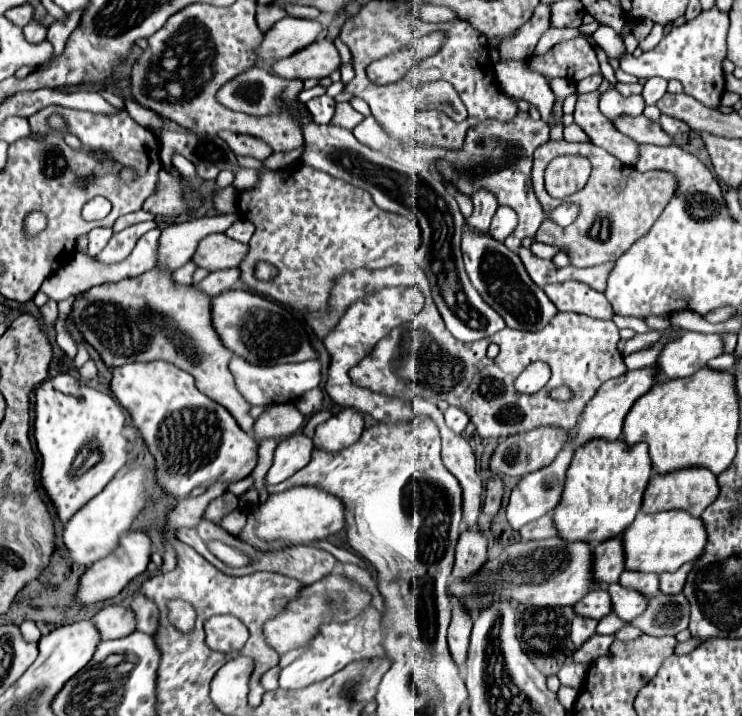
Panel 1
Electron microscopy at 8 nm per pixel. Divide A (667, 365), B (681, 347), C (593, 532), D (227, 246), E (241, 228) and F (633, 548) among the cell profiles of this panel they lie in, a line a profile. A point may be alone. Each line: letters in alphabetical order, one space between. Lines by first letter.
A B
C
D
E
F

